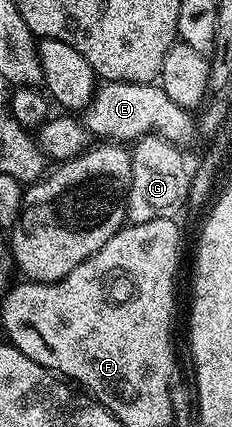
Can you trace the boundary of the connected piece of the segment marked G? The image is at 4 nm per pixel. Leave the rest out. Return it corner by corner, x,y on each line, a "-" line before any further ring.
142,136
131,153
131,185
127,191
127,220
132,224
169,220
188,207
192,173
176,145
160,136

